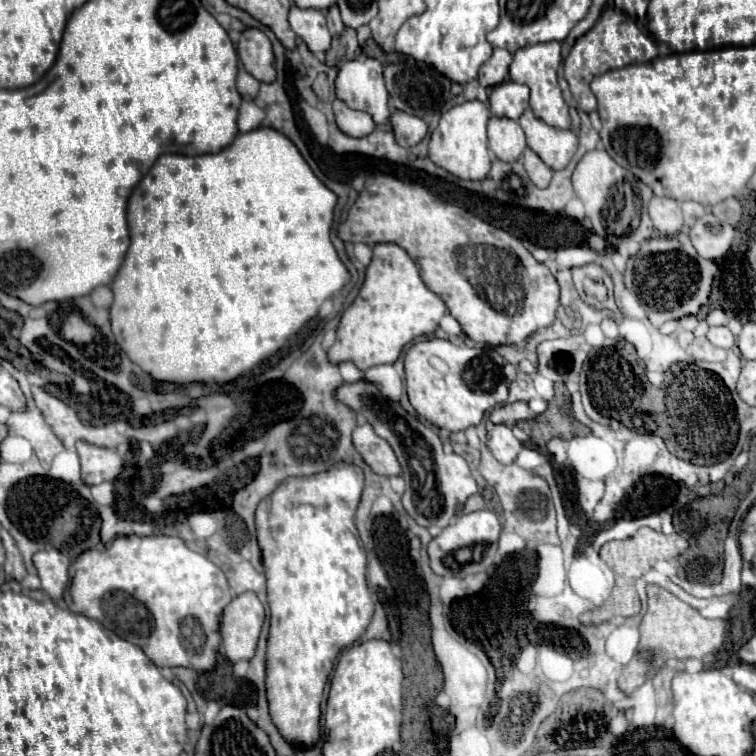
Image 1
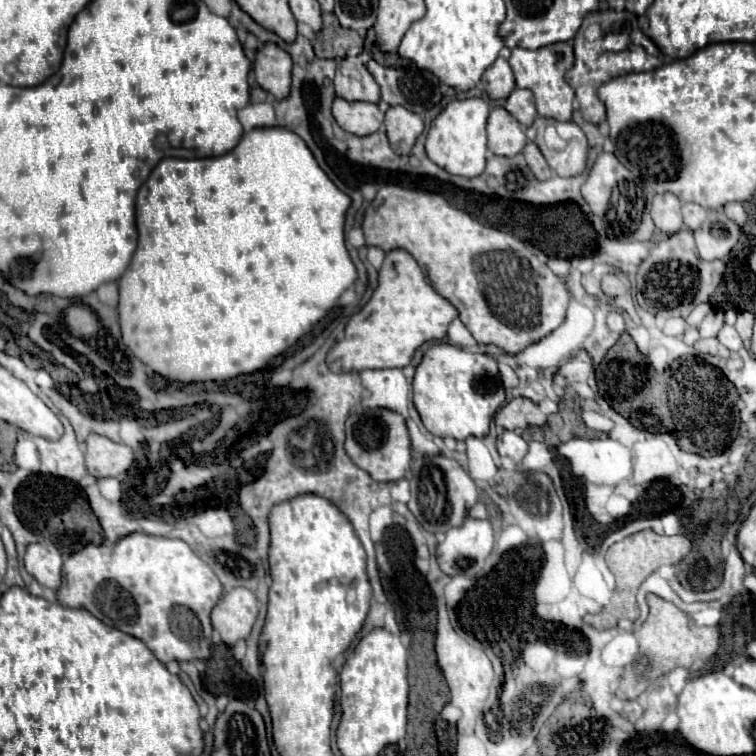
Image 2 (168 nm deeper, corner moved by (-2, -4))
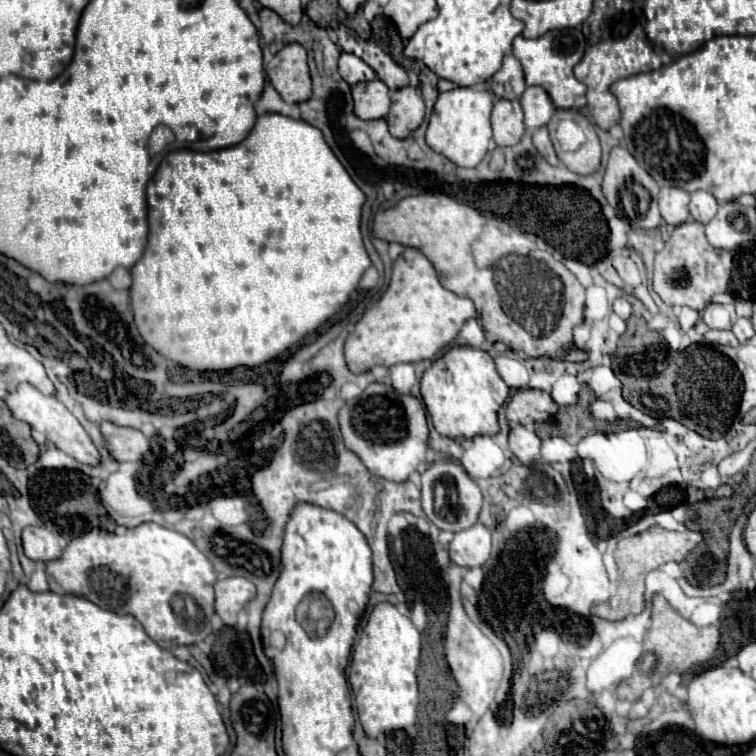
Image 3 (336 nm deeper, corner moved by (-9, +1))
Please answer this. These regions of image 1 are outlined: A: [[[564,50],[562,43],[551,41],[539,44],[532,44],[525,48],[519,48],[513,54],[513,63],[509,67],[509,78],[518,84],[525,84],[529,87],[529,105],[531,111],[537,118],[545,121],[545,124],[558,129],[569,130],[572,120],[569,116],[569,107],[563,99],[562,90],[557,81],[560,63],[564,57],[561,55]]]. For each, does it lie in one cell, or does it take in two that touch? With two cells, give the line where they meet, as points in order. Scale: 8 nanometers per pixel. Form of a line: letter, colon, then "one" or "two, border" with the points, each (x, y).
A: one

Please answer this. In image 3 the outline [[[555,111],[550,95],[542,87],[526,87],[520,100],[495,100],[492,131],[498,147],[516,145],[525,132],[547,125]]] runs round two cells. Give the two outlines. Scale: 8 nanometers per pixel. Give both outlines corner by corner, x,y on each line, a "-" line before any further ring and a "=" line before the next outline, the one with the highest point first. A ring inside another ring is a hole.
526,87
519,103
523,110
525,127
529,132
546,126
555,113
550,95
547,95
542,87
=
495,100
492,109
492,131
498,147
516,145
524,136
527,127
519,100

